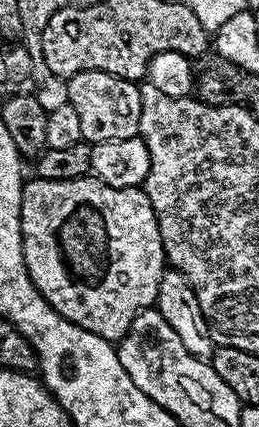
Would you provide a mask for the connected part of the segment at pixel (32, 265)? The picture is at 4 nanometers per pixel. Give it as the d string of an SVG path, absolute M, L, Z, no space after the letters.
M94 175L49 181L35 177L23 186L21 203L23 262L49 307L69 323L118 343L131 330L133 319L158 302L165 272L159 220L142 188L109 187Z

